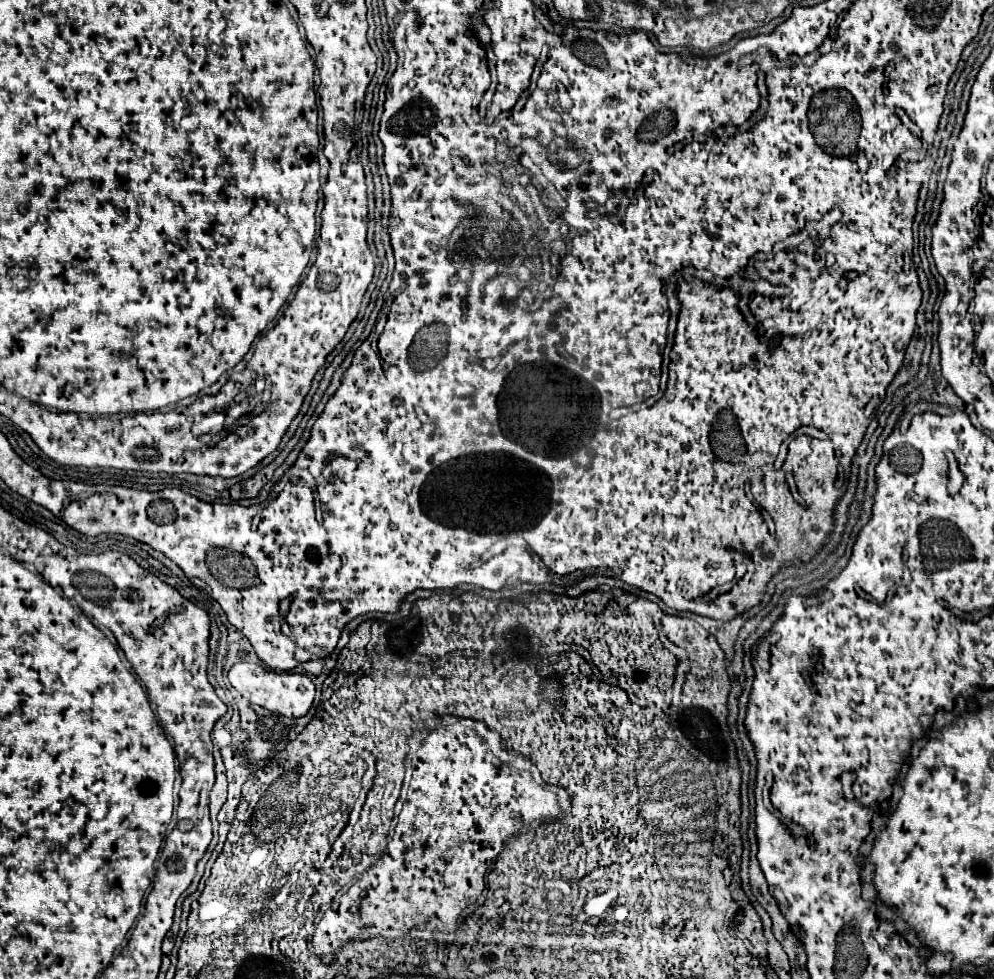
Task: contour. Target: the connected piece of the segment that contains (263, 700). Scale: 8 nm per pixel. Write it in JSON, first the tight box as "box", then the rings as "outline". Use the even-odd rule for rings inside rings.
{"box":[229,663,315,717],"outline":[[[237,663],[229,671],[231,685],[247,697],[251,703],[261,705],[273,713],[285,715],[285,717],[303,717],[315,697],[315,685],[305,673],[277,673],[267,667],[261,667],[257,663]]]}

